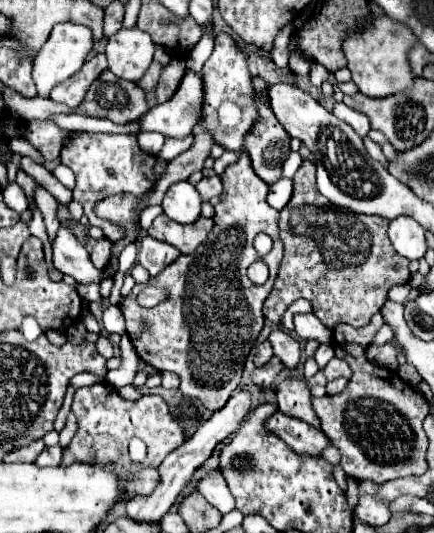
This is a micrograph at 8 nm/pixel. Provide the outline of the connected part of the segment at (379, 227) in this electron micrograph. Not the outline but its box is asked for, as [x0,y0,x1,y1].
[264,161,410,329]

